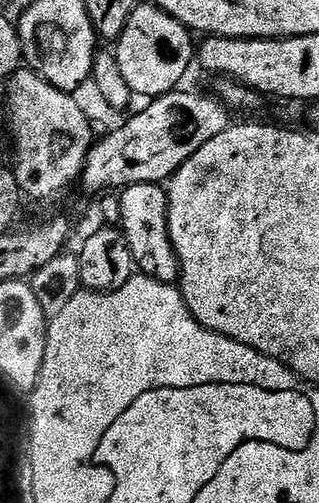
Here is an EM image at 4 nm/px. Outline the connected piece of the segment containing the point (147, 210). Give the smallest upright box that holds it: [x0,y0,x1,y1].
[119,183,181,284]

